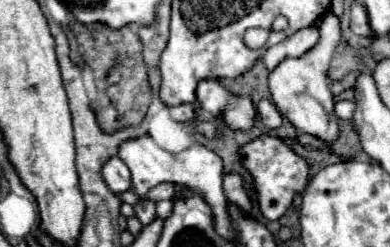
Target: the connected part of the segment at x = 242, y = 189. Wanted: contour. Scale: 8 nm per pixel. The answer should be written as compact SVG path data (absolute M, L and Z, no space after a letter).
M226 173L224 175L224 193L244 215L252 217L252 201L246 191L246 179L240 173Z

